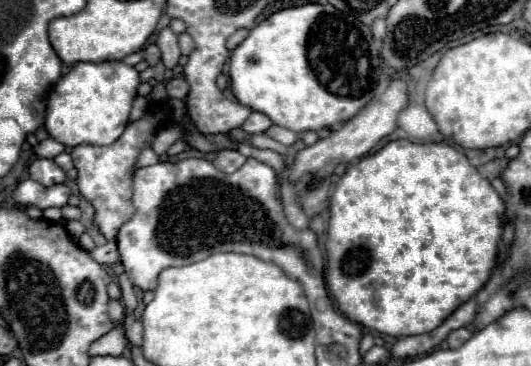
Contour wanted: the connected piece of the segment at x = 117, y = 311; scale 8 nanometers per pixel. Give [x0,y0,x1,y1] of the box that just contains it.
[109,301,125,325]

